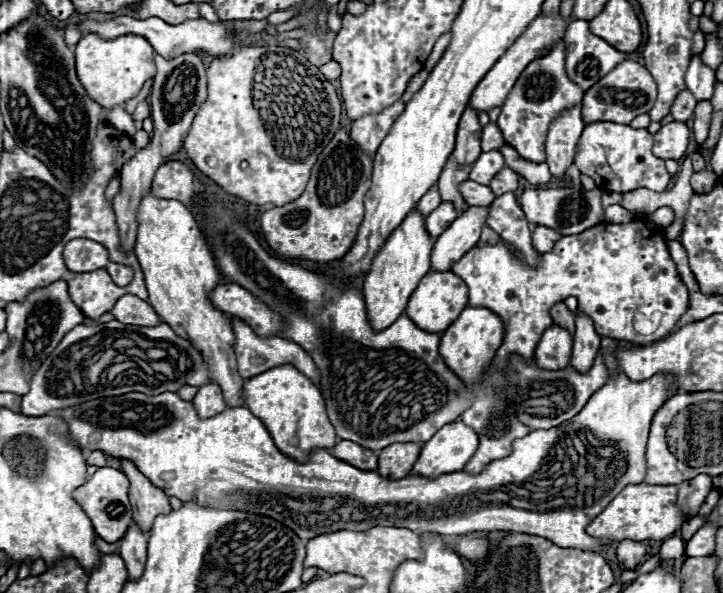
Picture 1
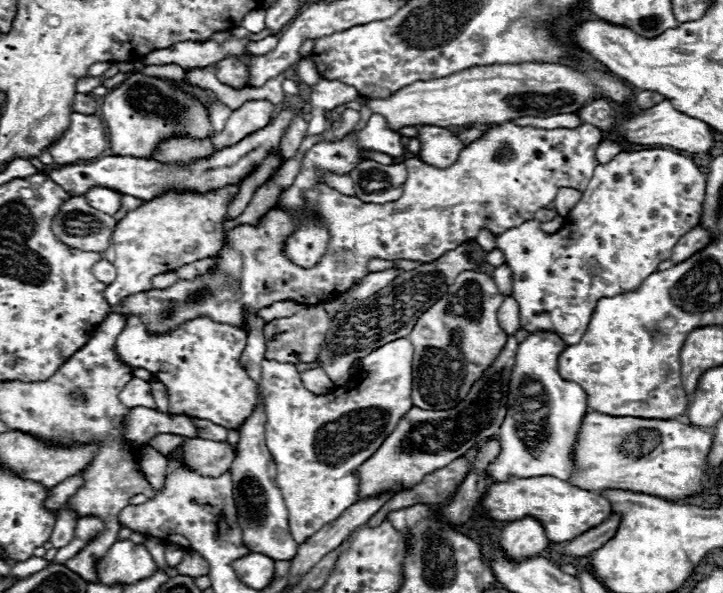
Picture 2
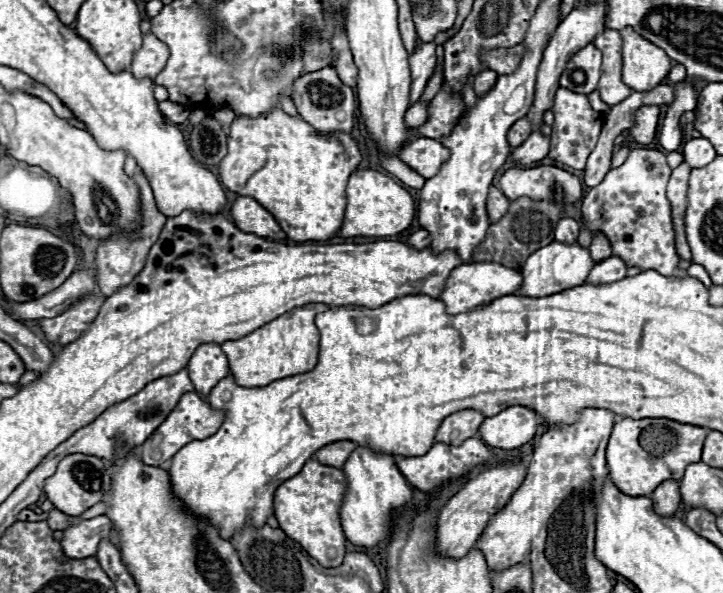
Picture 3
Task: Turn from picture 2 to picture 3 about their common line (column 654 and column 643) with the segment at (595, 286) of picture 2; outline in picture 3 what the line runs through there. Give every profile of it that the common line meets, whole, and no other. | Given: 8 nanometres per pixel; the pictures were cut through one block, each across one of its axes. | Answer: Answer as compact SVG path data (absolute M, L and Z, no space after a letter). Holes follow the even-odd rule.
M630 150L626 162L614 168L606 178L590 188L582 200L582 216L590 232L602 232L612 244L612 254L626 260L628 266L640 266L642 270L656 270L664 276L684 276L678 270L678 254L674 248L671 205L666 198L666 184L672 168L666 156L658 150Z

